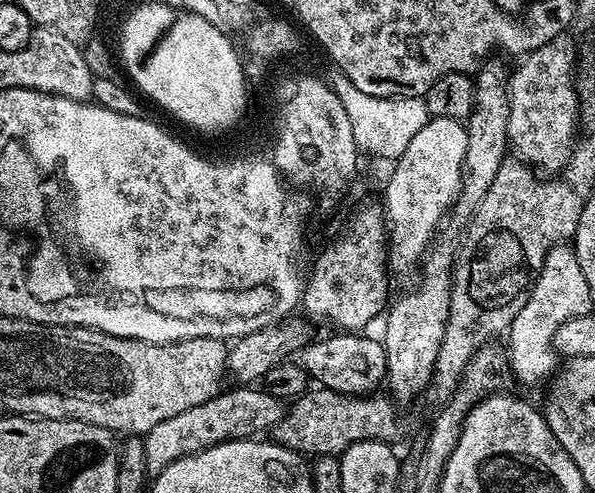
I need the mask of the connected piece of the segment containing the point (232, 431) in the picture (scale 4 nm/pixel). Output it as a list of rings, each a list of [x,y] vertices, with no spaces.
[[[243,384],[238,388],[231,388],[235,390],[224,389],[222,392],[215,395],[215,397],[210,398],[205,404],[197,404],[197,408],[189,408],[185,412],[181,412],[177,416],[169,416],[169,420],[161,420],[161,424],[157,424],[153,429],[145,435],[145,445],[147,447],[147,469],[151,472],[158,472],[165,469],[169,464],[173,464],[179,458],[183,457],[185,454],[196,454],[199,450],[204,450],[210,446],[215,446],[219,442],[230,442],[236,438],[255,438],[256,436],[262,435],[259,434],[262,430],[270,431],[280,420],[283,419],[285,413],[285,402],[284,399],[273,396],[268,392],[266,388],[256,388],[251,384]]]

